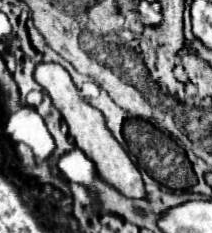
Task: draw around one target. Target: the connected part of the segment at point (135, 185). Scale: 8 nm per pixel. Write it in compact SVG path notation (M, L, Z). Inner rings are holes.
M41 62L37 68L35 68L35 80L47 90L47 94L51 96L55 108L61 112L63 120L67 122L69 126L69 136L73 138L75 146L79 150L83 150L97 166L97 172L99 176L115 186L123 196L127 198L147 198L147 192L145 192L145 184L143 184L143 178L141 178L141 172L139 168L135 166L135 162L131 160L131 156L125 152L125 148L115 140L115 136L109 132L107 124L105 124L105 118L101 116L101 112L97 108L93 108L91 104L87 104L79 92L77 92L77 86L73 84L69 72L59 66L59 64L53 64L53 62Z

